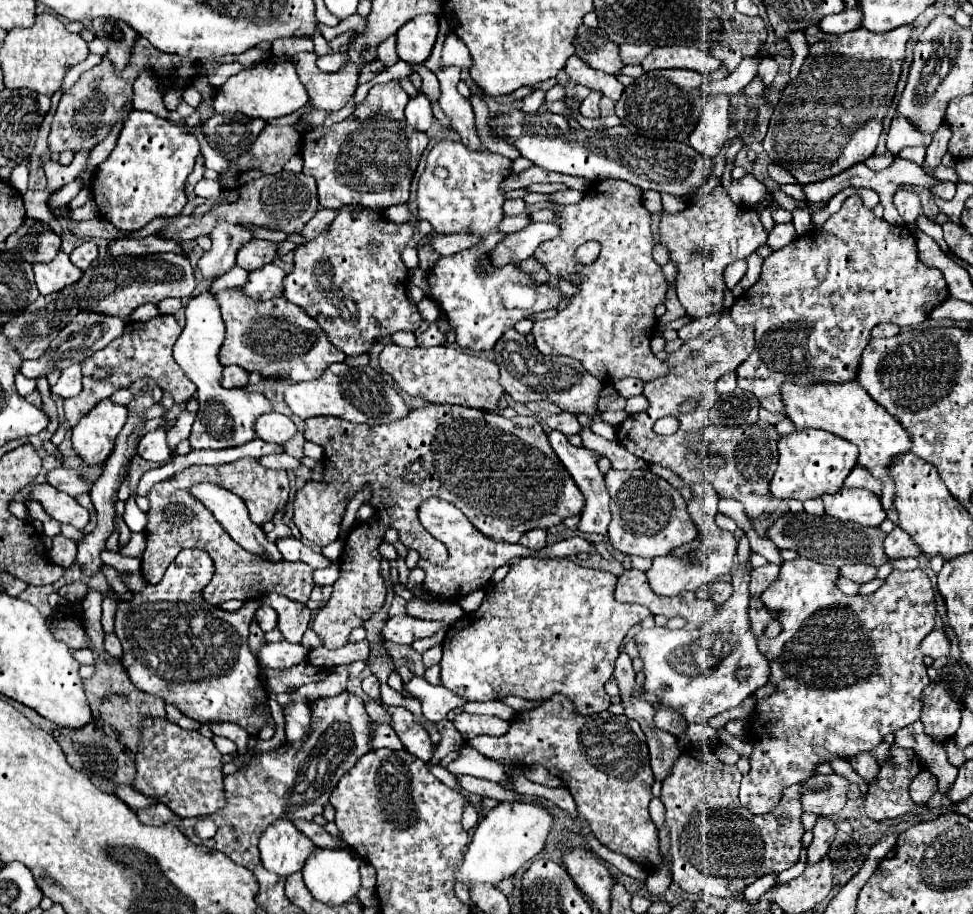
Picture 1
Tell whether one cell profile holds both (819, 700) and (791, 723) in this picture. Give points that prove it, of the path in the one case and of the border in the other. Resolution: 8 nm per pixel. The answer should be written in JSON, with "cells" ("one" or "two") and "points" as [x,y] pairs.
{"cells":"one","points":[[791,712]]}

